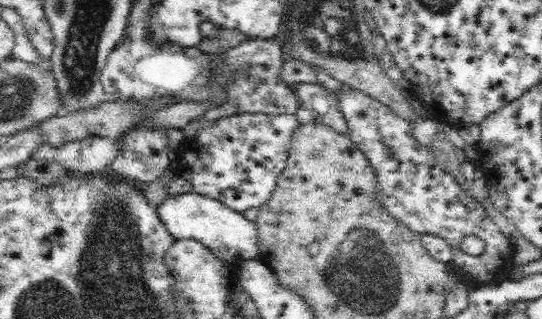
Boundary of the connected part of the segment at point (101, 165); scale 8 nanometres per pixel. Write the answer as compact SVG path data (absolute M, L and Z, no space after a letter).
M89 136L83 140L67 142L59 148L43 144L30 160L49 162L51 158L76 175L93 176L111 165L119 154L118 142L111 138Z

